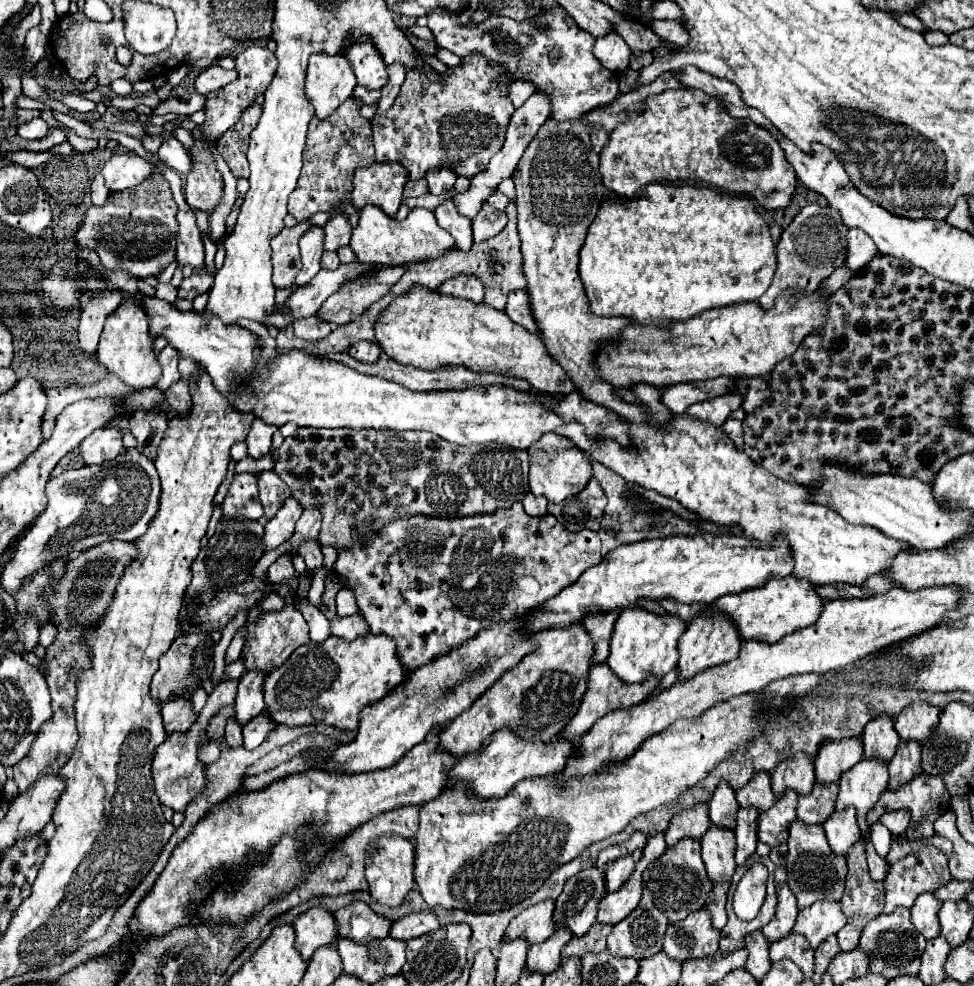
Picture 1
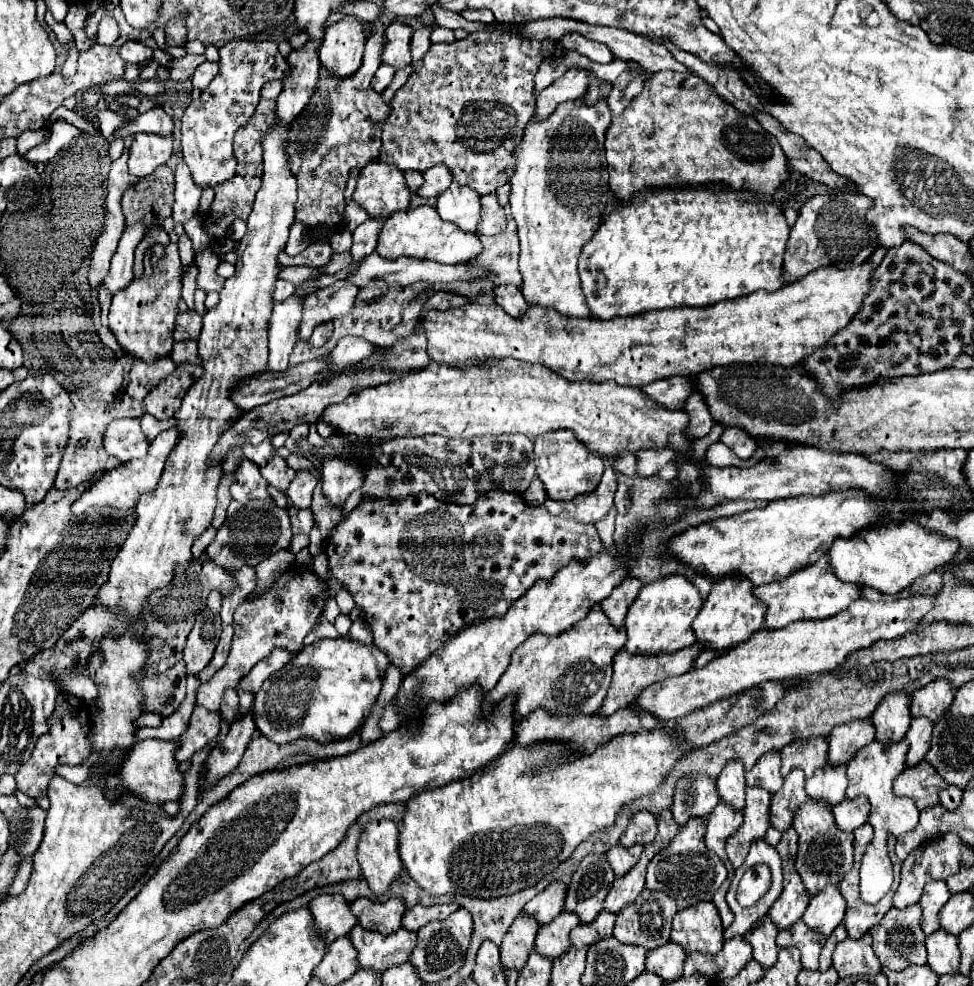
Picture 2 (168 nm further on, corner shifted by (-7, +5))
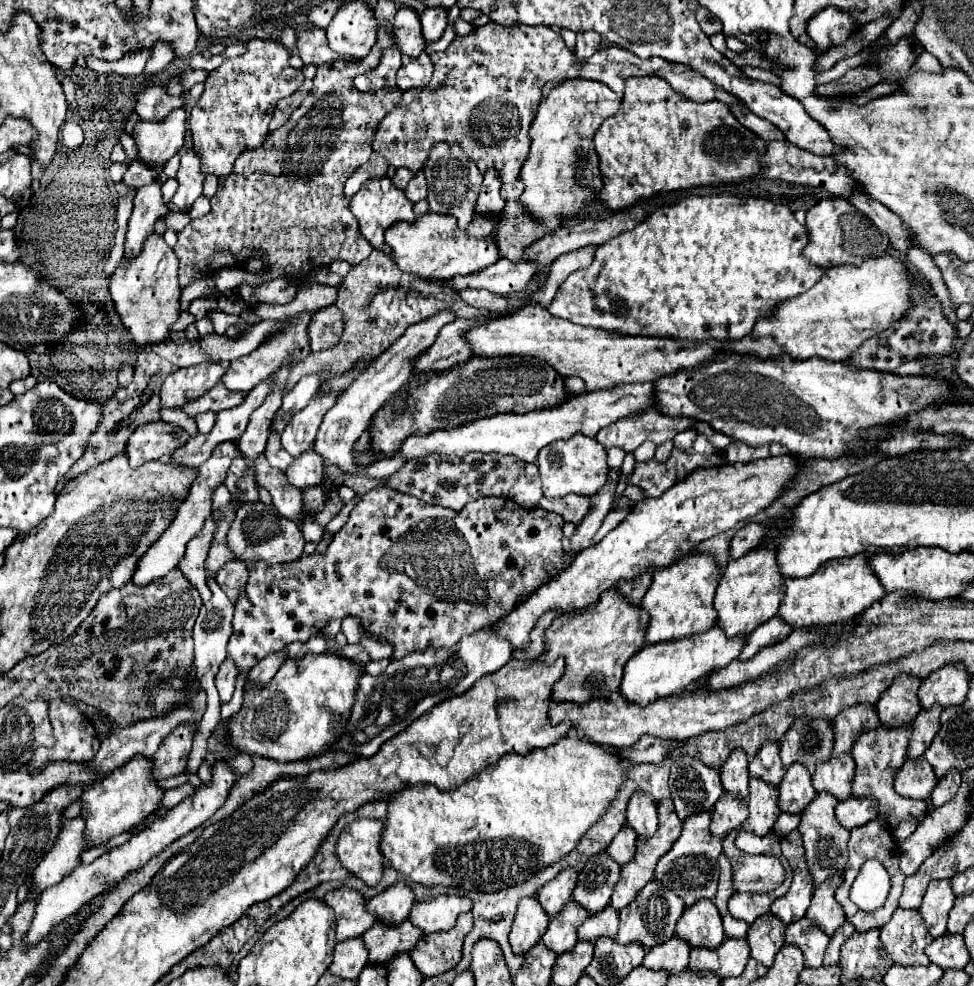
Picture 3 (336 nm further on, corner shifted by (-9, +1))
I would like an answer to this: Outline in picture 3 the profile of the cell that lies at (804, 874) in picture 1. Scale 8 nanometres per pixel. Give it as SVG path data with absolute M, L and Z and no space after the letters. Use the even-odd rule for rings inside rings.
M817 793L815 799L803 811L801 823L797 827L797 831L803 837L809 873L813 875L813 887L817 887L819 883L823 883L827 877L831 877L835 873L843 873L845 867L847 867L847 859L849 859L849 851L847 851L849 831L839 825L837 817L833 813L835 805L837 805L837 799L831 793Z

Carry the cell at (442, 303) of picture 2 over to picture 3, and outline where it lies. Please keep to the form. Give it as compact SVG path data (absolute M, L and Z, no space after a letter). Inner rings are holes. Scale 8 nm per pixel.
M439 311L419 323L413 323L411 327L407 327L407 331L395 341L395 345L391 345L349 389L347 393L343 393L339 397L339 401L335 403L335 407L331 407L331 411L327 411L327 415L323 417L323 423L319 427L317 439L315 439L315 453L319 453L323 459L335 463L339 469L351 473L353 467L353 457L351 457L351 447L357 441L357 437L363 433L363 429L369 427L371 417L377 413L379 407L383 407L409 379L411 365L409 361L415 359L417 355L421 355L427 347L431 347L431 343L435 341L435 335L439 333L439 327L451 323L457 315L453 311Z

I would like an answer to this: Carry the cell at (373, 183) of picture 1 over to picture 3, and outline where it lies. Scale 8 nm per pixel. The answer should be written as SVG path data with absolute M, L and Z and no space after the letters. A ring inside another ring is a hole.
M381 177L381 179L367 179L361 189L355 193L355 197L351 199L349 203L353 215L357 217L359 221L359 227L361 227L361 233L363 237L375 247L375 249L381 249L383 253L391 253L391 249L385 245L385 239L383 239L383 233L387 227L391 227L393 223L397 221L413 221L415 219L415 213L413 213L413 203L407 199L405 191L397 189L389 177Z

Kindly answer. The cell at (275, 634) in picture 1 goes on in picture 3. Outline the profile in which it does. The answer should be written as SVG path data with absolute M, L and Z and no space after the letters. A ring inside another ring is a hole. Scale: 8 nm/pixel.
M375 487L373 491L365 493L359 497L359 501L355 503L347 523L341 527L341 531L337 531L333 535L333 541L329 543L325 553L311 553L311 555L301 555L295 563L283 563L283 565L251 565L249 567L249 583L245 593L239 595L237 603L235 603L235 617L233 617L233 633L227 645L227 657L239 667L241 673L247 673L251 667L255 667L263 657L267 657L269 653L277 653L281 651L285 645L289 645L291 641L307 641L309 637L319 635L319 631L331 621L331 619L343 619L343 617L359 617L365 631L381 637L385 641L389 641L389 645L393 647L393 657L395 659L403 659L403 655L409 655L411 651L423 651L427 647L453 647L461 637L473 635L475 631L497 623L501 617L509 615L515 605L519 603L519 595L527 595L527 591L535 591L537 587L545 585L547 581L553 579L553 575L545 569L545 563L553 563L555 571L561 573L565 569L565 551L563 551L563 517L555 515L553 511L535 507L533 511L523 509L519 505L515 505L511 499L507 497L481 497L475 499L471 503L467 503L461 511L449 511L447 507L439 507L439 505L427 505L421 499L415 499L411 495L387 489L387 487Z

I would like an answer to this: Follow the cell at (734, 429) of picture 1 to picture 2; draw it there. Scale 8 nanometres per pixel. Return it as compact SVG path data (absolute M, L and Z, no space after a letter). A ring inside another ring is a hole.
M725 429L719 441L723 441L739 459L749 459L757 449L757 441L749 439L745 431L737 431L737 429Z

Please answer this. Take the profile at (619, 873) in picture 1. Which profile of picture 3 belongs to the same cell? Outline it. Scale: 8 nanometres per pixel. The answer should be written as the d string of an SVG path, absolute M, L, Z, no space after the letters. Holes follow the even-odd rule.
M623 827L615 839L611 841L611 845L607 847L607 853L611 855L613 861L617 861L619 865L625 865L631 861L631 857L635 857L635 841L637 841L637 835L631 827Z

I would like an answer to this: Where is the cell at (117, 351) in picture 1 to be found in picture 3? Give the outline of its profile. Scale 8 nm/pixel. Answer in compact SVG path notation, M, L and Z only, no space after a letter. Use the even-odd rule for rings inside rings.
M153 233L145 241L145 247L139 253L139 257L135 257L127 265L125 261L121 261L115 269L115 275L109 283L109 291L123 327L129 331L137 347L163 343L163 339L167 339L167 335L171 333L173 323L179 319L181 289L179 289L177 265L179 259L175 251L165 243L163 237Z

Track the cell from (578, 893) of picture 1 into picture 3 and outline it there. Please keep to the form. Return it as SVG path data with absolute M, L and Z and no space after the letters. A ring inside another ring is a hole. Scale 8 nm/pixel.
M607 851L593 855L579 871L577 887L573 889L573 901L585 907L589 915L603 911L619 879L619 871L621 867L607 855Z

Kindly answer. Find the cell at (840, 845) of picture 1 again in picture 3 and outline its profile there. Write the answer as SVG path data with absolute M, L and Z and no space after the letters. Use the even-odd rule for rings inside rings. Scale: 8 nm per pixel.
M849 797L839 801L835 807L835 815L845 829L859 827L877 817L877 805L873 797Z

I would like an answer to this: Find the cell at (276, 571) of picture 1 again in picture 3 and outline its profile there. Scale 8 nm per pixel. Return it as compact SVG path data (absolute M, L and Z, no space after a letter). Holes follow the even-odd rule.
M303 521L301 523L301 531L303 531L303 537L307 543L319 543L321 537L323 537L323 527L313 523L313 521Z

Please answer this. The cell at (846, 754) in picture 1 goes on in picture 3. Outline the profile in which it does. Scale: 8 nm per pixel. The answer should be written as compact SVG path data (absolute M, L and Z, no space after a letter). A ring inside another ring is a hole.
M861 703L857 707L847 707L845 711L839 713L839 717L835 717L835 723L833 723L835 745L833 745L831 755L851 753L855 739L863 731L873 731L875 727L879 727L879 719L871 705Z

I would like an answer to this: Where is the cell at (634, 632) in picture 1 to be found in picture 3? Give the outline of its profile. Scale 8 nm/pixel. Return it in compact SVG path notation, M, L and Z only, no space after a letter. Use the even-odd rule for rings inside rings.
M693 555L679 559L671 567L659 569L653 575L653 583L643 597L641 609L649 613L649 623L645 625L645 643L677 641L691 635L709 631L715 625L713 597L719 583L719 569L709 555Z

